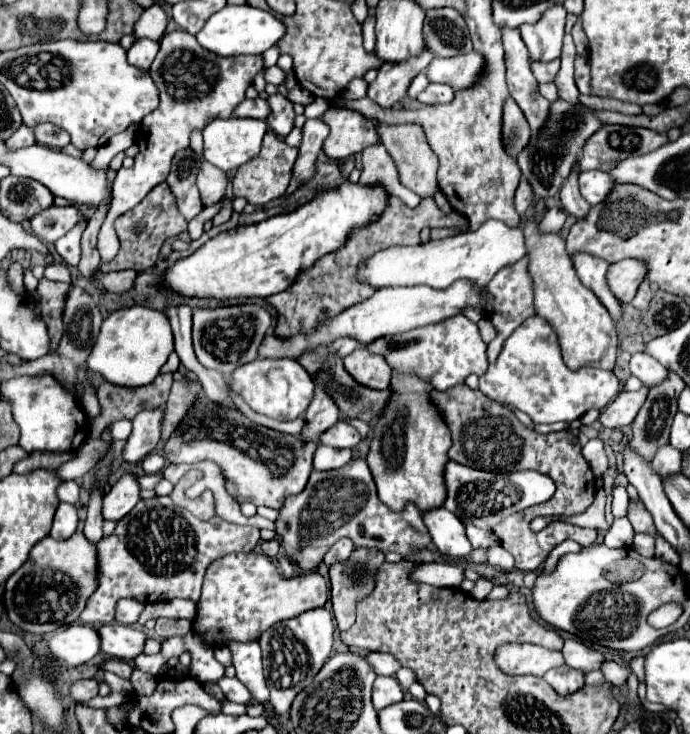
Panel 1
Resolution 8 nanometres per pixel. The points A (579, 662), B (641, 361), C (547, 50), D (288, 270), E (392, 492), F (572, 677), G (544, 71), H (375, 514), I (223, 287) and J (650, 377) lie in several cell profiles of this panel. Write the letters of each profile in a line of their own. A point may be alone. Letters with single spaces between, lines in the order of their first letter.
A
B J
C
D I
E
F
G
H

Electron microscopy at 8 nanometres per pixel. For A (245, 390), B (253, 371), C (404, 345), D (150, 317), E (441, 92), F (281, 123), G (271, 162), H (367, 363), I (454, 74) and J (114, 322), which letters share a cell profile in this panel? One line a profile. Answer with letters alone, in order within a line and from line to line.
A B
C
D J
E
F
G
H
I

